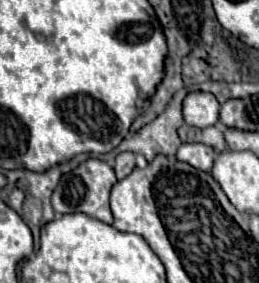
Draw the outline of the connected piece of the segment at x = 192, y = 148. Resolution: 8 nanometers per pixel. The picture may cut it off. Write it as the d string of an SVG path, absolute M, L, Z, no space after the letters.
M181 144L179 152L177 152L179 160L183 160L199 170L205 170L205 172L211 170L213 156L215 156L215 150L211 150L211 146L203 146L203 144Z

